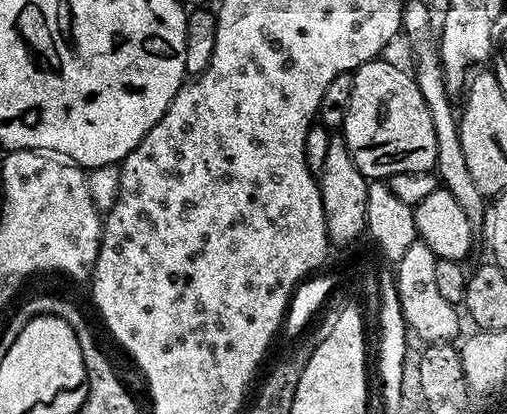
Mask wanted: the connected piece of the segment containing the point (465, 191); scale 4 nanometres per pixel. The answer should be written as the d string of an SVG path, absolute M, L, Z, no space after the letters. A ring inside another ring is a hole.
M436 47L425 48L417 56L417 72L415 79L423 98L427 102L427 110L431 114L431 122L435 126L435 138L437 139L437 167L435 175L451 194L455 194L455 202L459 202L460 209L467 216L473 226L484 225L487 198L475 186L475 178L471 178L471 170L467 170L467 158L463 158L463 146L459 133L459 122L455 117L455 108L449 105L451 93L445 88L445 77Z

